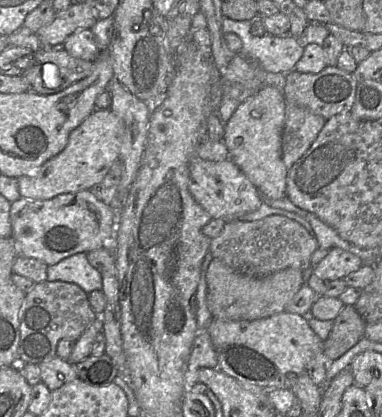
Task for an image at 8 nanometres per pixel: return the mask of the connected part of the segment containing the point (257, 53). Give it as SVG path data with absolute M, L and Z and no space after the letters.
M223 18L225 35L235 33L242 40L242 49L238 53L270 73L294 71L304 52L298 40L291 35L257 37L251 34L250 25L249 21Z

